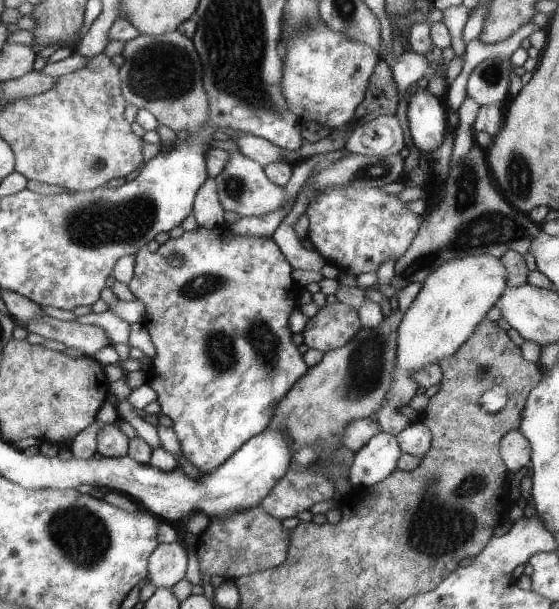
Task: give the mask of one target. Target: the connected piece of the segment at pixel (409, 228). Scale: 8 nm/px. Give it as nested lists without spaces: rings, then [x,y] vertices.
[[[332,186],[320,192],[307,206],[305,213],[309,219],[307,237],[311,248],[321,253],[328,264],[337,267],[340,273],[357,277],[360,273],[377,273],[386,260],[397,260],[410,247],[423,222],[421,215],[414,215],[398,194],[386,193],[382,188],[353,188],[352,186]]]

